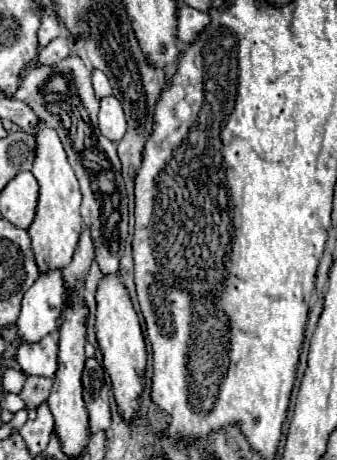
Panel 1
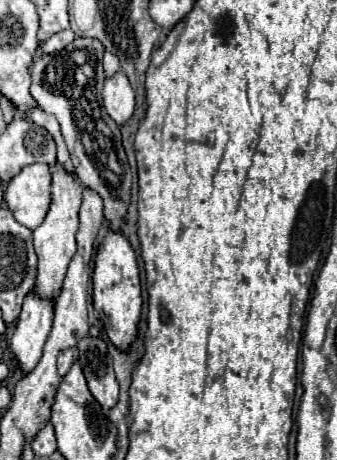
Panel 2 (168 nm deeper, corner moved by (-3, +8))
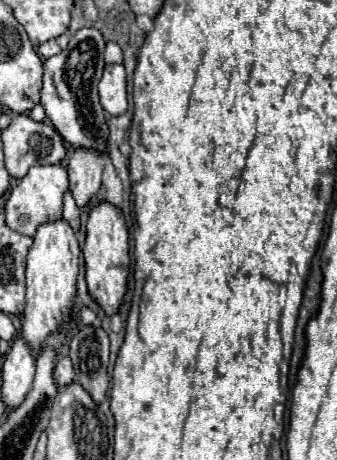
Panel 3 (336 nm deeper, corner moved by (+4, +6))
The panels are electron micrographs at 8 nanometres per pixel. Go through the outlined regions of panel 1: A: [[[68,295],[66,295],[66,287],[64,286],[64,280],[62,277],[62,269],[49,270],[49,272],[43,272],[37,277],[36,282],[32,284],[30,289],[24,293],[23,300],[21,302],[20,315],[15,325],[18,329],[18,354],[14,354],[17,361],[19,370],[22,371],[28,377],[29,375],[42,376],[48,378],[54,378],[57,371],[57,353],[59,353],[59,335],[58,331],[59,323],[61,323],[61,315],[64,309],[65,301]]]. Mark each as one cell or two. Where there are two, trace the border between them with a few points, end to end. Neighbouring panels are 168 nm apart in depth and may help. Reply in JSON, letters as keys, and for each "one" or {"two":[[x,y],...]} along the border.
{"A":{"two":[[55,333],[50,332],[46,334],[36,343],[18,342]]}}

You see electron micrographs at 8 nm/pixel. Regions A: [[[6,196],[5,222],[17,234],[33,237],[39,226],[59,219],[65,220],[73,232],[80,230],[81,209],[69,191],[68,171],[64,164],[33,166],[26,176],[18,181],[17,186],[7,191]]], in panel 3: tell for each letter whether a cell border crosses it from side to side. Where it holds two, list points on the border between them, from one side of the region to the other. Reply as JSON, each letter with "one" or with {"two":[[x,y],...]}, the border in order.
{"A":{"two":[[68,190],[63,195],[63,218]]}}

